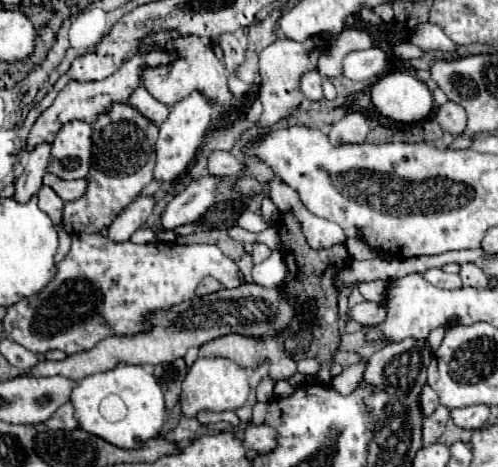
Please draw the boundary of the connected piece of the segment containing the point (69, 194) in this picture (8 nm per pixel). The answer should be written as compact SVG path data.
M46 172L46 178L44 178L44 186L50 186L64 202L68 200L76 200L84 194L86 190L86 180L72 180L72 182L66 182L66 180L60 180L58 176Z

